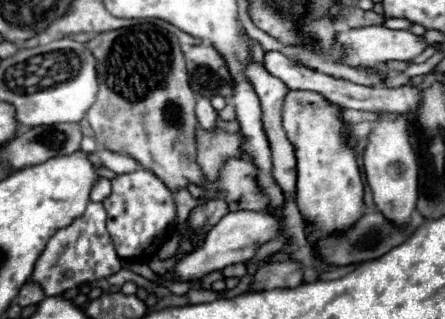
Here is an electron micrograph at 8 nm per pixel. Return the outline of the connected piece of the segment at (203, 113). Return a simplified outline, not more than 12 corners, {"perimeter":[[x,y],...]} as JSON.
{"perimeter":[[200,98],[196,116],[204,130],[214,132],[218,128],[216,110],[208,98]]}

